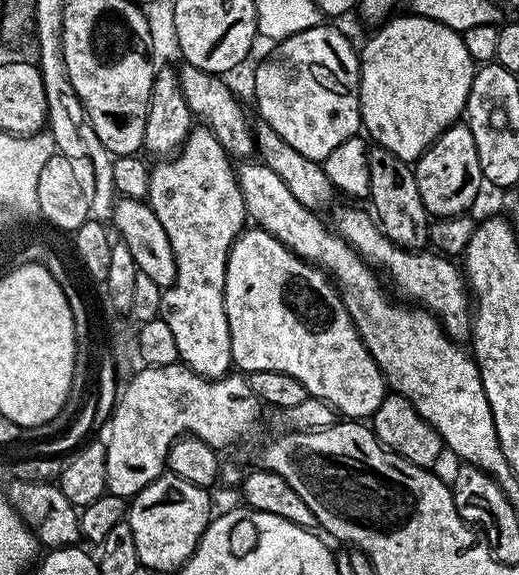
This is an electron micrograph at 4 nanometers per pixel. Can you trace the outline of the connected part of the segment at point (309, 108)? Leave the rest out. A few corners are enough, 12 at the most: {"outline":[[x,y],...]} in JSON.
{"outline":[[321,24],[284,38],[252,86],[290,148],[357,137],[360,55]]}

